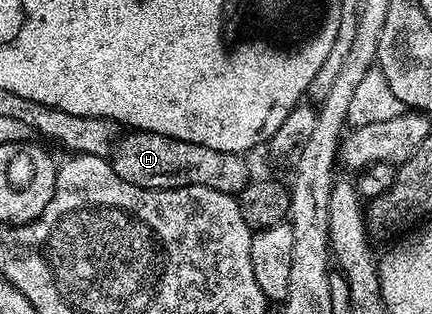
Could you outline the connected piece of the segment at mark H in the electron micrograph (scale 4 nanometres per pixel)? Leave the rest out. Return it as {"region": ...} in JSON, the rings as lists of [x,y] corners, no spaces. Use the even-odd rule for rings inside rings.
{"region":[[[130,130],[122,134],[113,146],[111,162],[115,173],[131,185],[151,189],[171,189],[187,185],[207,185],[223,193],[236,196],[249,183],[251,172],[236,151],[220,151],[191,141],[179,141],[150,131]]]}

